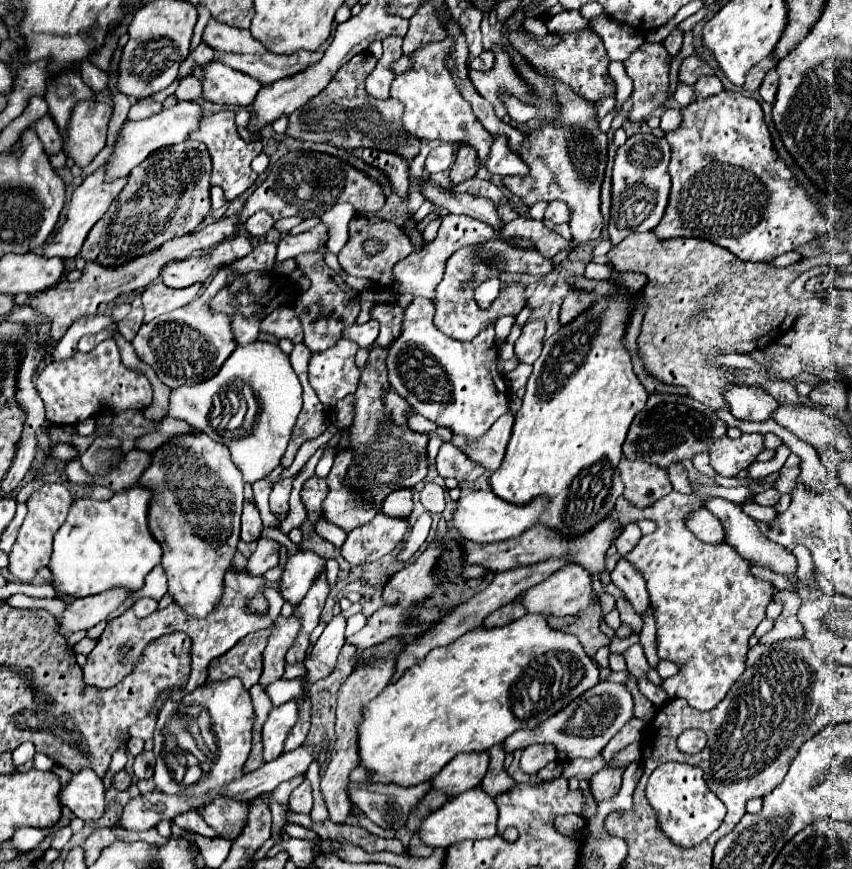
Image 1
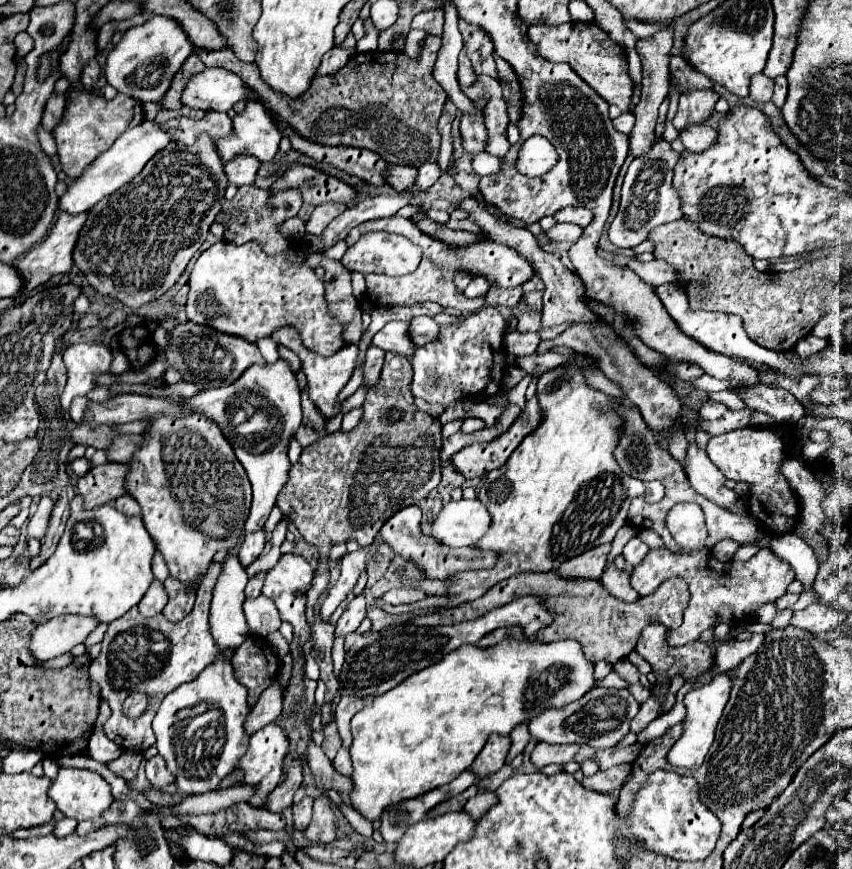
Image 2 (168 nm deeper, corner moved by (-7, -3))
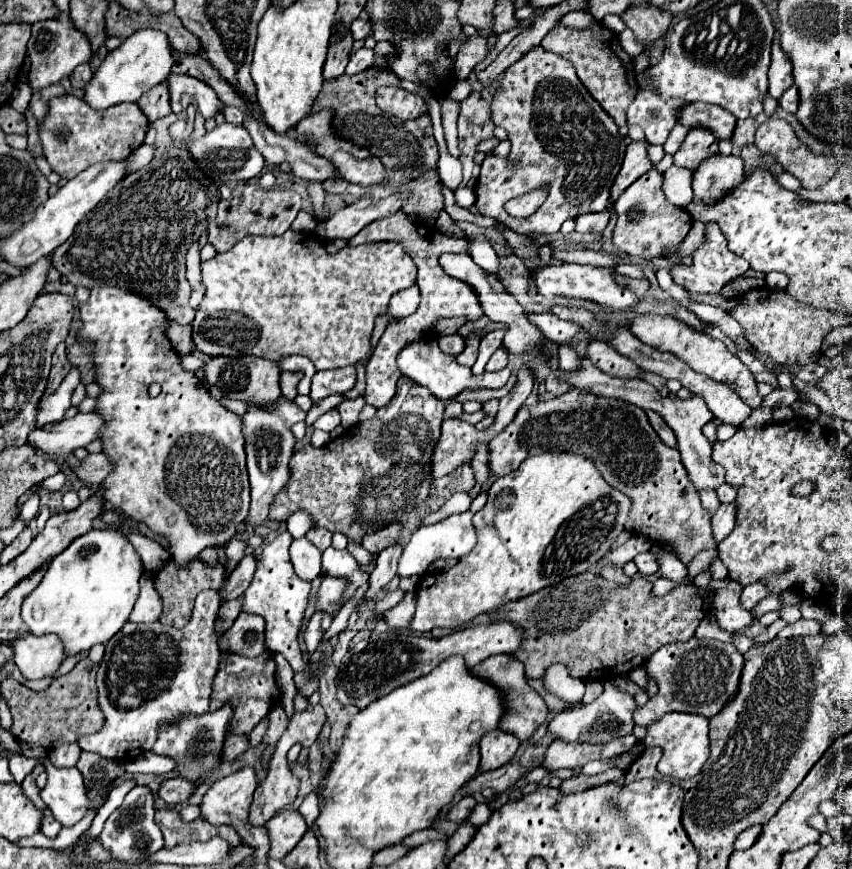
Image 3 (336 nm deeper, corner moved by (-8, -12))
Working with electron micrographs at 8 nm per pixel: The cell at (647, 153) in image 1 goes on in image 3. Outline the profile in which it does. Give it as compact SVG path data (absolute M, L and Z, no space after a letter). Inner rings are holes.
M655 169L647 171L643 177L639 177L639 181L635 181L633 185L629 185L623 193L623 197L619 197L619 201L615 201L615 211L617 211L617 227L613 231L613 243L629 255L637 255L643 259L655 259L655 257L663 257L665 251L675 251L679 247L679 243L683 241L683 237L689 233L691 229L691 215L677 207L671 205L663 191L661 191L661 183L663 183L663 175Z

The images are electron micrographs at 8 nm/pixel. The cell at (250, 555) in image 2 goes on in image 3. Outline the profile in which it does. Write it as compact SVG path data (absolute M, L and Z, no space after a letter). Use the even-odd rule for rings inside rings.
M255 555L243 557L239 561L239 565L229 573L229 577L219 587L219 591L217 591L219 593L219 601L227 603L231 599L237 599L247 589L247 585L251 583L253 571L255 571Z

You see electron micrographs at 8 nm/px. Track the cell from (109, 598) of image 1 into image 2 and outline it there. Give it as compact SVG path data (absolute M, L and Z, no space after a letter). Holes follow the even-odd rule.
M62 614L50 618L32 632L30 650L40 662L46 662L70 652L76 644L82 644L98 624L100 622L94 620L94 616L82 614Z

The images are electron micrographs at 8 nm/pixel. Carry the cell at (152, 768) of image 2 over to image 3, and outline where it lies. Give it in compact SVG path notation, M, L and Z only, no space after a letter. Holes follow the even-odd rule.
M169 779L161 785L159 789L159 797L167 803L167 805L177 805L187 801L193 793L195 793L197 785L193 785L193 781L187 779Z

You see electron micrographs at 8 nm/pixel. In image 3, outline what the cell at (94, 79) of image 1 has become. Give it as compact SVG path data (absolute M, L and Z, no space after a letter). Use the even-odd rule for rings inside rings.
M83 63L79 67L75 67L75 71L69 75L71 79L71 85L77 87L77 89L83 89L83 85L87 85L87 81L91 79L91 69L89 69L89 63Z

